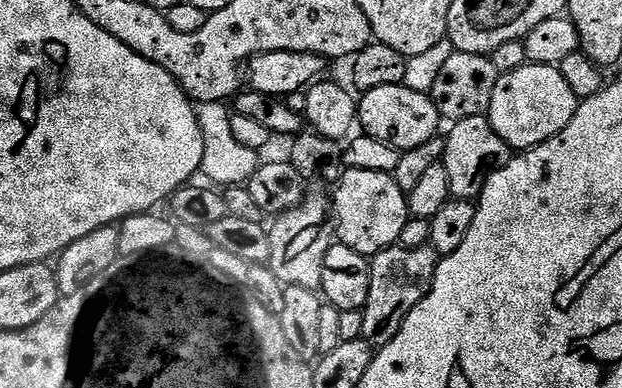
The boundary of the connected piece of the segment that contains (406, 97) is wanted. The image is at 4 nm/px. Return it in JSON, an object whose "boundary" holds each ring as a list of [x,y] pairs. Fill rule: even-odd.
{"boundary":[[[386,84],[382,88],[370,88],[358,98],[358,126],[367,137],[382,140],[398,151],[413,150],[433,141],[440,130],[442,119],[431,97],[414,92],[403,84]]]}

